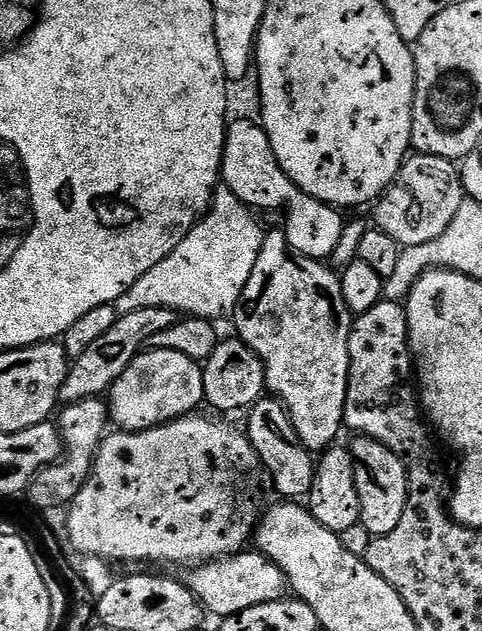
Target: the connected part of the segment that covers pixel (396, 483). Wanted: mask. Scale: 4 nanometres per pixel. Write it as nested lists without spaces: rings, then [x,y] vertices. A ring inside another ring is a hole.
[[[355,438],[355,441],[349,444],[349,451],[359,467],[357,488],[361,522],[371,532],[372,537],[388,536],[393,530],[397,530],[397,524],[405,514],[409,491],[408,465],[392,449],[370,438]]]

